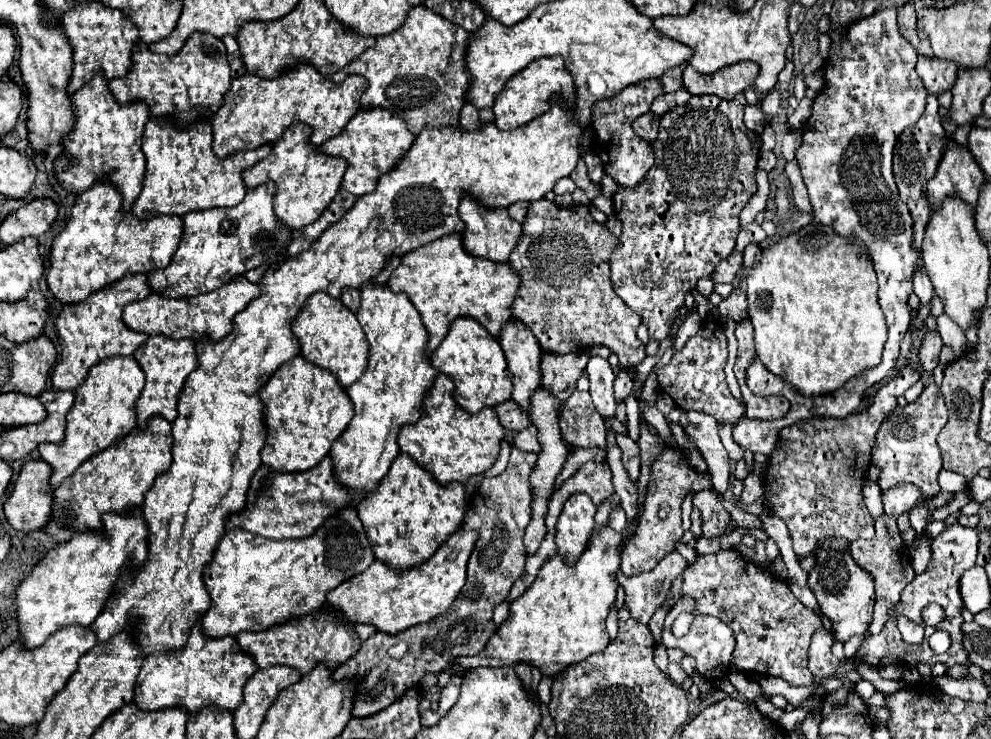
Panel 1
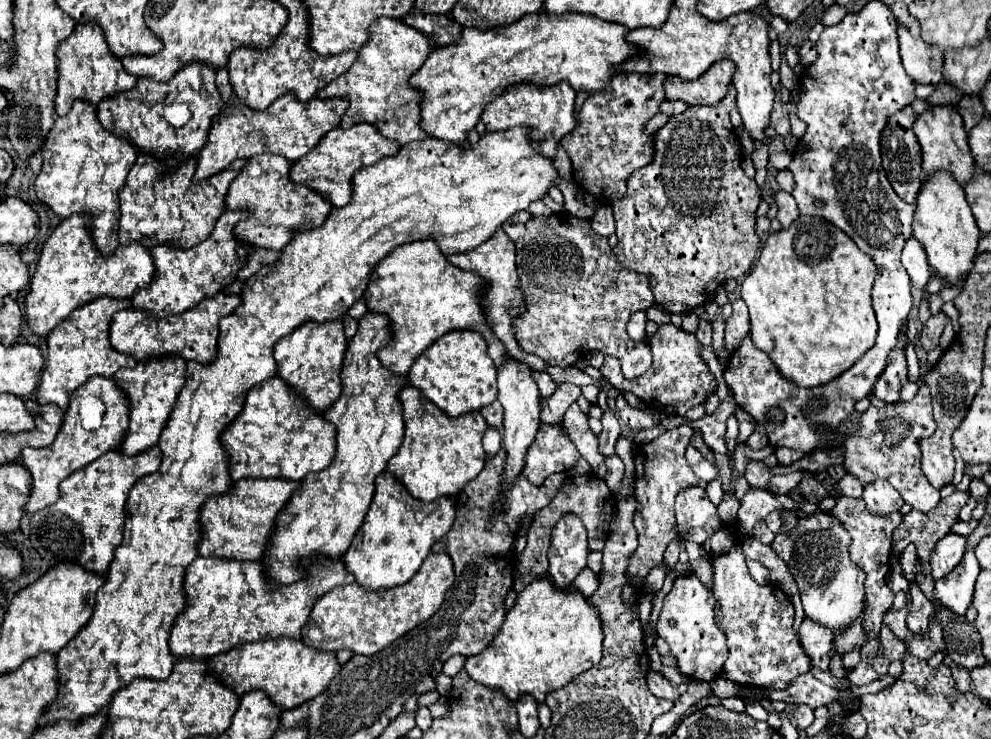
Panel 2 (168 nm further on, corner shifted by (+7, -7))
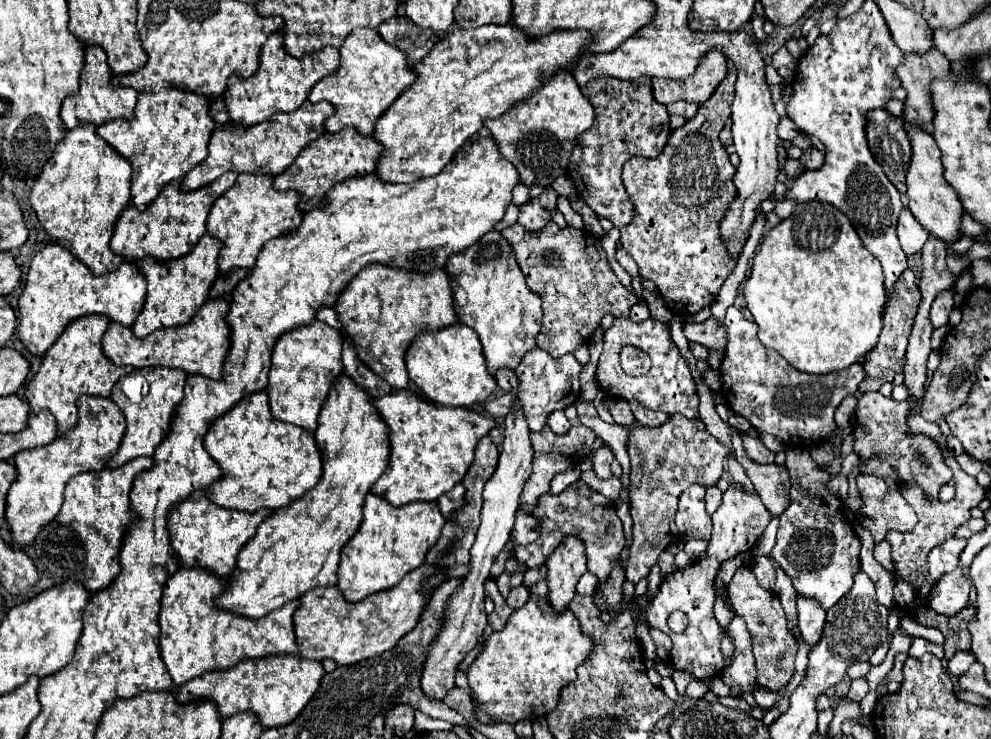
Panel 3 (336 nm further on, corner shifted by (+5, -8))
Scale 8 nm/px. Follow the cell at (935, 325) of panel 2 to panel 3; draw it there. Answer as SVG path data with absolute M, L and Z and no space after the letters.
M945 290L935 298L935 302L931 306L931 324L933 324L933 328L941 328L943 324L949 324L951 310L953 310L953 292Z

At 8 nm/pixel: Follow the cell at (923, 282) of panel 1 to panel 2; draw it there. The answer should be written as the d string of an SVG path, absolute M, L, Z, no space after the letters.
M915 237L907 239L907 243L903 247L901 263L907 269L913 287L925 287L927 285L927 281L931 277L931 267L927 265L927 255L923 253L923 245Z

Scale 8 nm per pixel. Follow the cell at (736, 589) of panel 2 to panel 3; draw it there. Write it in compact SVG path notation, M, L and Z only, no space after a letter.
M741 566L735 572L733 580L727 584L727 594L733 606L733 612L745 620L751 632L753 656L755 656L755 666L757 666L757 686L771 690L771 692L779 692L781 688L789 684L789 680L795 674L795 654L797 654L797 640L787 630L785 612L781 608L779 598L773 592L757 584L749 566Z

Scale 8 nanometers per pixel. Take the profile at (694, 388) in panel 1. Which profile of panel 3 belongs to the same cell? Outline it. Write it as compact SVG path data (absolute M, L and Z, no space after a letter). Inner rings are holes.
M615 318L613 326L605 332L603 336L603 352L597 364L597 372L595 372L595 380L599 382L599 386L613 398L623 398L623 400L639 400L645 408L651 410L659 410L659 412L667 412L671 414L683 414L687 418L699 418L697 406L699 406L699 396L697 396L697 388L695 388L695 378L689 370L687 360L681 356L679 348L675 346L675 342L669 336L669 326L663 322L657 322L653 318L647 318L645 322L631 322L629 318ZM625 346L637 346L643 352L649 354L653 366L651 370L641 376L641 378L633 378L627 376L621 370L619 364L619 350Z

